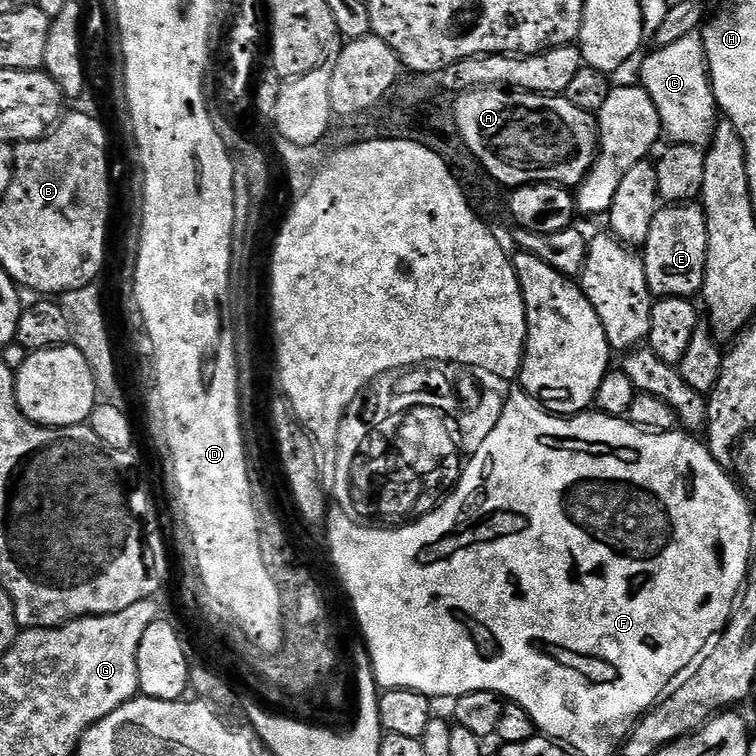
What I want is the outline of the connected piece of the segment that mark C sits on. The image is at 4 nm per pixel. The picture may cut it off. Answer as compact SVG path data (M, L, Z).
M700 32L686 34L686 38L671 46L656 48L640 64L639 83L650 94L658 110L663 139L672 144L685 144L707 149L718 123L716 95L708 77L708 59L704 53L704 37Z

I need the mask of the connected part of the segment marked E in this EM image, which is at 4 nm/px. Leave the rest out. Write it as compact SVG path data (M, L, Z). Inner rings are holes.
M697 203L660 206L650 222L650 234L646 234L646 242L642 246L646 282L653 297L699 297L706 271L706 248L706 214Z

